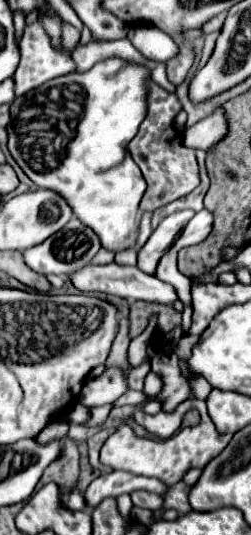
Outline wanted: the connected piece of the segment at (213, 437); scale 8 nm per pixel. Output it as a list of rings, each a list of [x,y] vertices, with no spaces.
[[[195,399],[193,407],[201,407],[201,423],[195,425],[195,427],[181,429],[179,433],[175,433],[169,439],[151,441],[151,439],[135,437],[135,433],[131,433],[129,429],[115,431],[105,441],[105,445],[101,447],[101,463],[111,467],[113,470],[129,471],[129,473],[135,473],[135,475],[155,477],[155,479],[159,479],[159,481],[163,481],[167,485],[173,485],[173,483],[181,481],[185,471],[191,469],[191,467],[203,469],[215,455],[219,455],[219,451],[223,451],[223,447],[227,447],[231,435],[217,433],[213,421],[207,415],[205,401]]]

